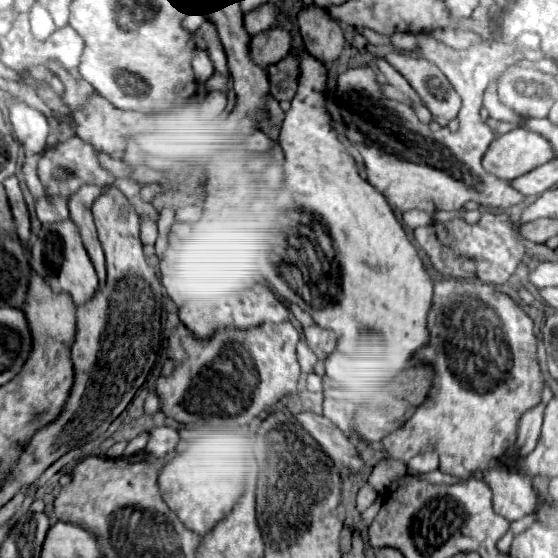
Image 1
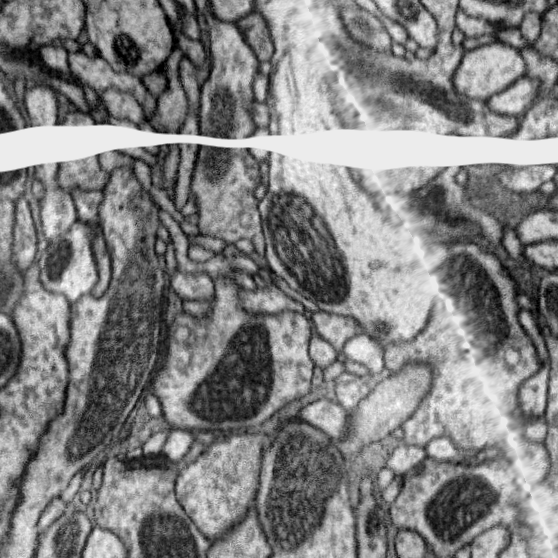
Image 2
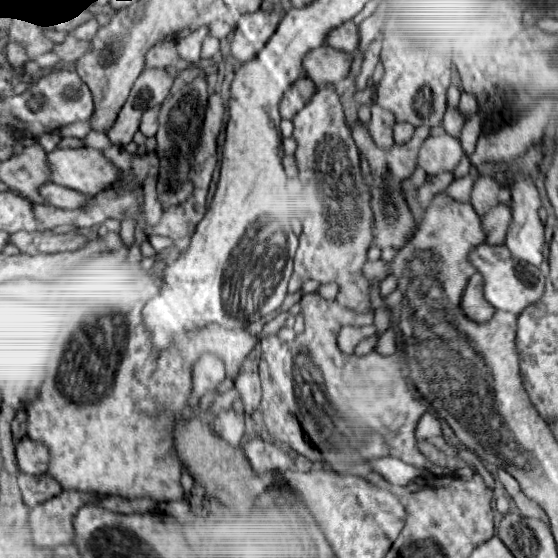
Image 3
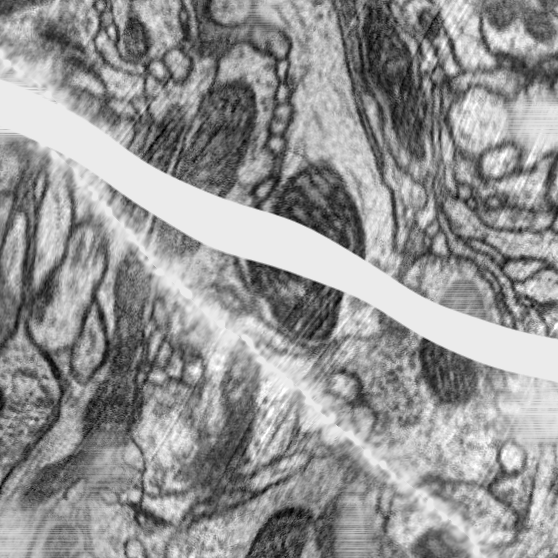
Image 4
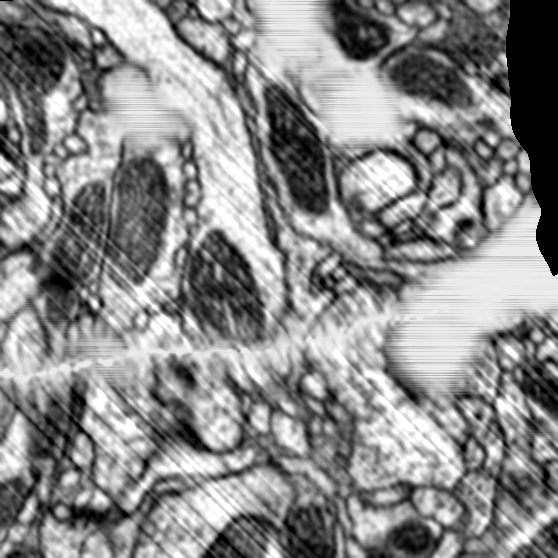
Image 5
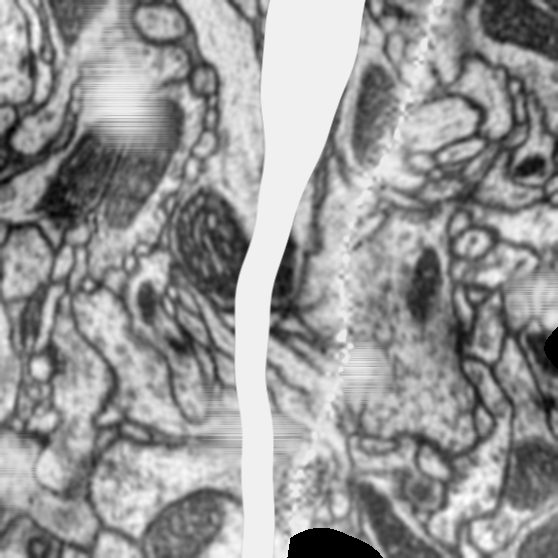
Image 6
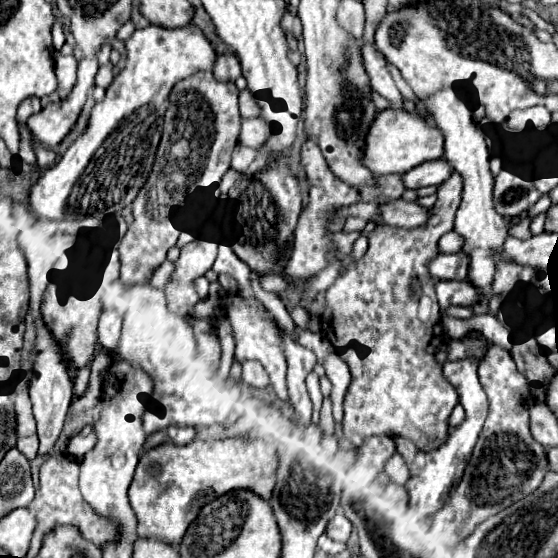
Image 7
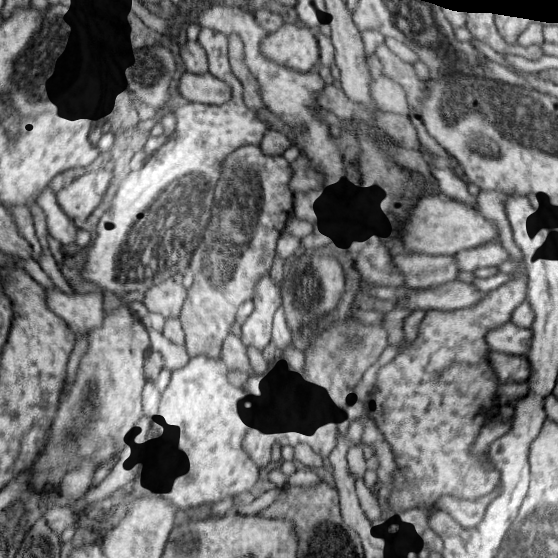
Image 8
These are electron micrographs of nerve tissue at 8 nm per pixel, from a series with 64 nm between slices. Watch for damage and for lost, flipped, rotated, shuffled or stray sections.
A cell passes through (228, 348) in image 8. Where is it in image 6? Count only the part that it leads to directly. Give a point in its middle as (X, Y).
(113, 281)

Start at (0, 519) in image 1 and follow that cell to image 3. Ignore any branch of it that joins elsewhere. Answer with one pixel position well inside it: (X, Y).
(528, 509)

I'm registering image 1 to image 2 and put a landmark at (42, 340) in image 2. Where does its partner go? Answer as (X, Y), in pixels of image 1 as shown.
(48, 340)

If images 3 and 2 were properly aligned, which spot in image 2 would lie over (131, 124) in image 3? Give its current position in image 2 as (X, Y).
(422, 32)

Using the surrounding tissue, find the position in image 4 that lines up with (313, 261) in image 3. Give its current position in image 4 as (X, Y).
(210, 265)

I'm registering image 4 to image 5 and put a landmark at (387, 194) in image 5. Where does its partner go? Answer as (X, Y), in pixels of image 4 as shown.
(474, 145)

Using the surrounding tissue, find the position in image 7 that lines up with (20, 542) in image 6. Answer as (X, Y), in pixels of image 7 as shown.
(62, 557)

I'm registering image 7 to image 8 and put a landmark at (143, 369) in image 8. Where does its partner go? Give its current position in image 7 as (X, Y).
(99, 305)

